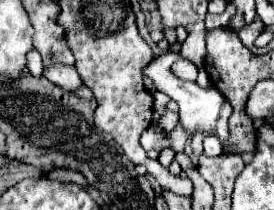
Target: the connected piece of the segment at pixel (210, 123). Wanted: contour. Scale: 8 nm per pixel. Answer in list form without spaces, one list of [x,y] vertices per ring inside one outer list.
[[[166,52],[158,58],[154,58],[154,62],[150,64],[150,68],[146,70],[146,76],[150,76],[154,80],[154,84],[158,86],[160,92],[168,94],[172,100],[178,102],[180,110],[180,124],[184,126],[184,130],[192,136],[196,132],[202,132],[204,136],[214,136],[216,134],[216,122],[220,118],[220,112],[226,104],[226,98],[214,88],[214,86],[208,86],[208,88],[200,88],[196,82],[184,82],[180,78],[176,78],[172,72],[170,72],[170,66],[174,64],[179,58],[180,53]]]

